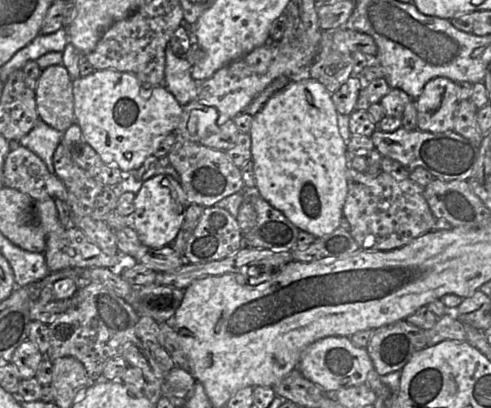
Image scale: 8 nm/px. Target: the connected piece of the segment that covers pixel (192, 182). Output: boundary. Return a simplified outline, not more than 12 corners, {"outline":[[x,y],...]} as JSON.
{"outline":[[177,135],[168,153],[190,204],[243,192],[224,150]]}

